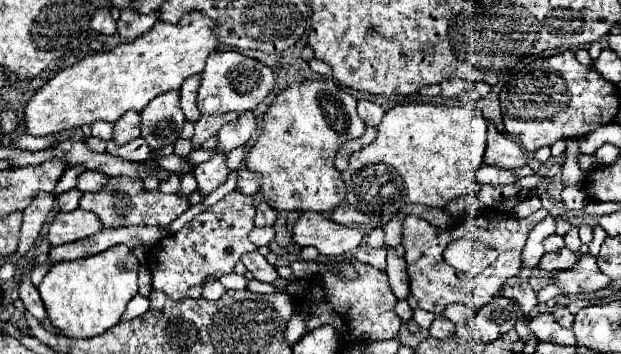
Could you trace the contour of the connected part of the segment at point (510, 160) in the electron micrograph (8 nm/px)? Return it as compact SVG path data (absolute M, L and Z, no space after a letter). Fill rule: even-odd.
M488 122L488 148L484 154L484 162L500 168L518 168L526 166L526 156L516 142L508 140L496 130L494 122Z

